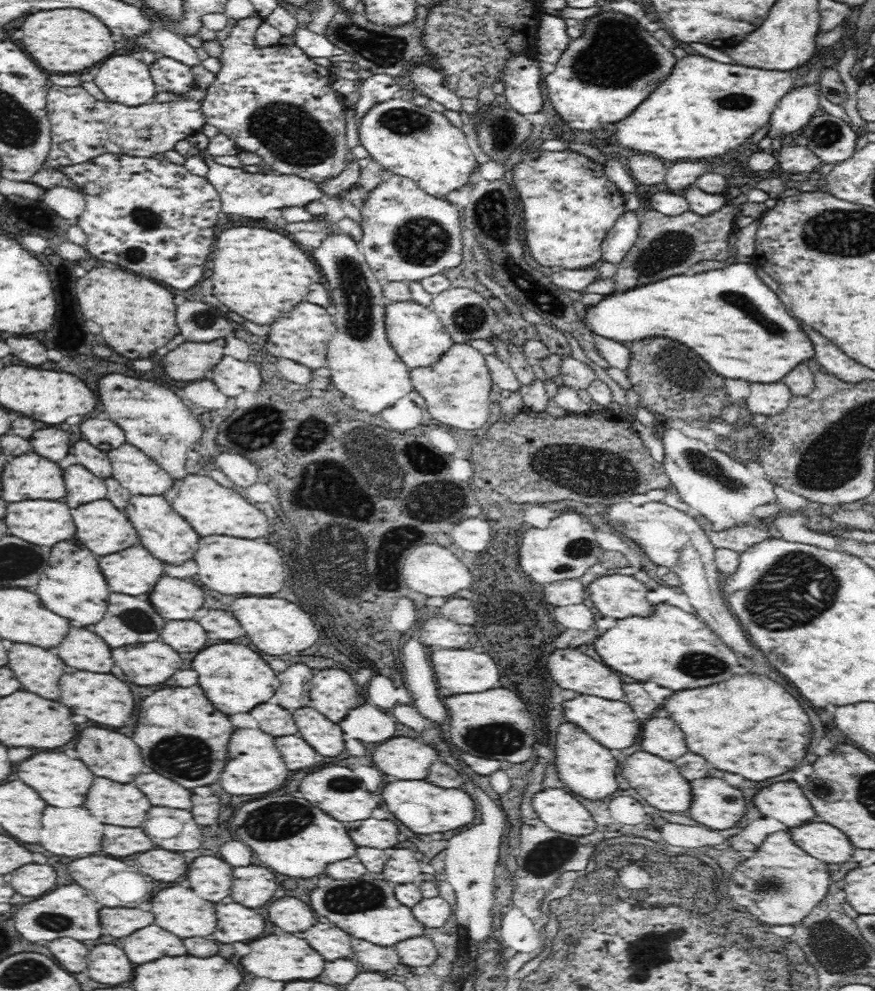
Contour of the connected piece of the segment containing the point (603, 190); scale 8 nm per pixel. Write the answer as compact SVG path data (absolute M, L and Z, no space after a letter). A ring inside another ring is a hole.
M540 150L538 160L514 166L512 186L518 190L524 210L526 246L538 264L580 270L602 260L602 242L626 210L624 192L606 178L602 164L572 150Z

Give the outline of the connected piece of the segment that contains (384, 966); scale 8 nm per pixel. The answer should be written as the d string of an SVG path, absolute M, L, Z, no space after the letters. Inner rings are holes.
M352 938L352 948L354 948L354 960L360 962L360 966L370 972L386 972L402 962L396 946L386 948Z

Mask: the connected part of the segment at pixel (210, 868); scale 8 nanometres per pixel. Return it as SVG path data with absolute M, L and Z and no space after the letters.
M200 856L190 864L190 872L186 874L192 890L202 890L204 898L210 902L220 902L230 894L232 888L232 866L214 856Z

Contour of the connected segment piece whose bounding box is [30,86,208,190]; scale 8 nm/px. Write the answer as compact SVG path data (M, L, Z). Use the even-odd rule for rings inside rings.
M52 86L46 96L46 112L52 124L52 148L48 152L46 164L30 178L46 190L52 190L56 186L76 188L74 180L70 176L64 176L66 166L90 162L100 154L128 154L136 158L152 158L160 152L166 154L168 150L174 150L180 140L200 134L208 124L198 100L124 106L108 100L96 100L80 86Z

